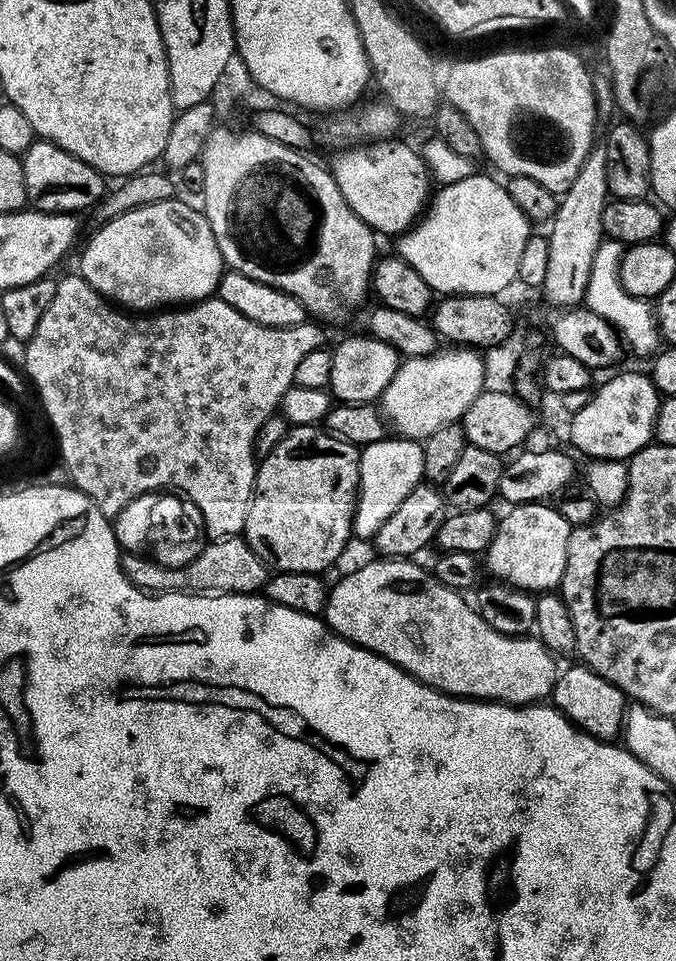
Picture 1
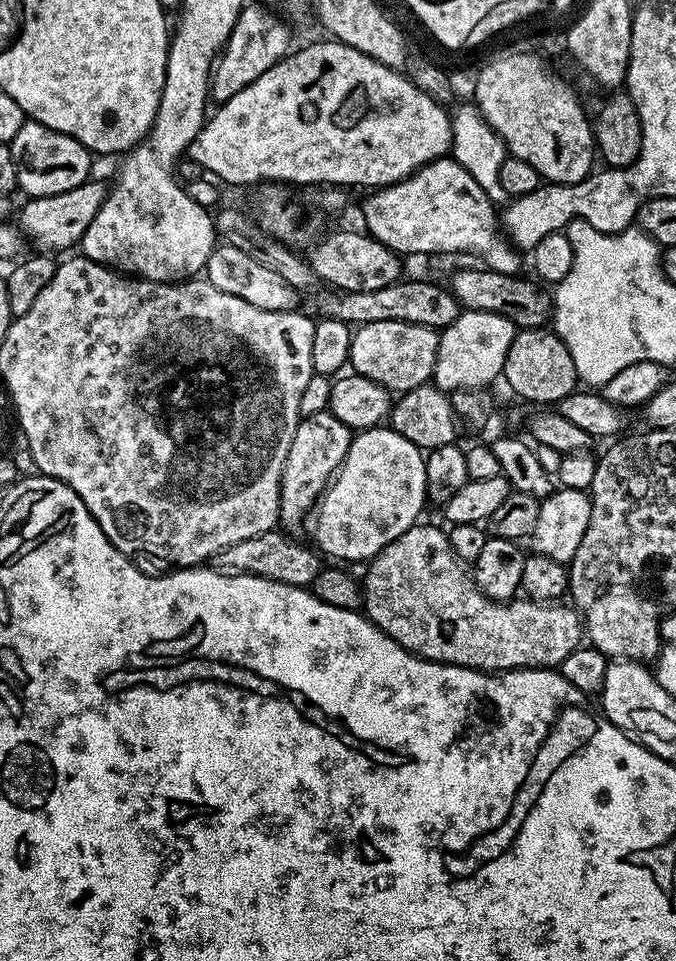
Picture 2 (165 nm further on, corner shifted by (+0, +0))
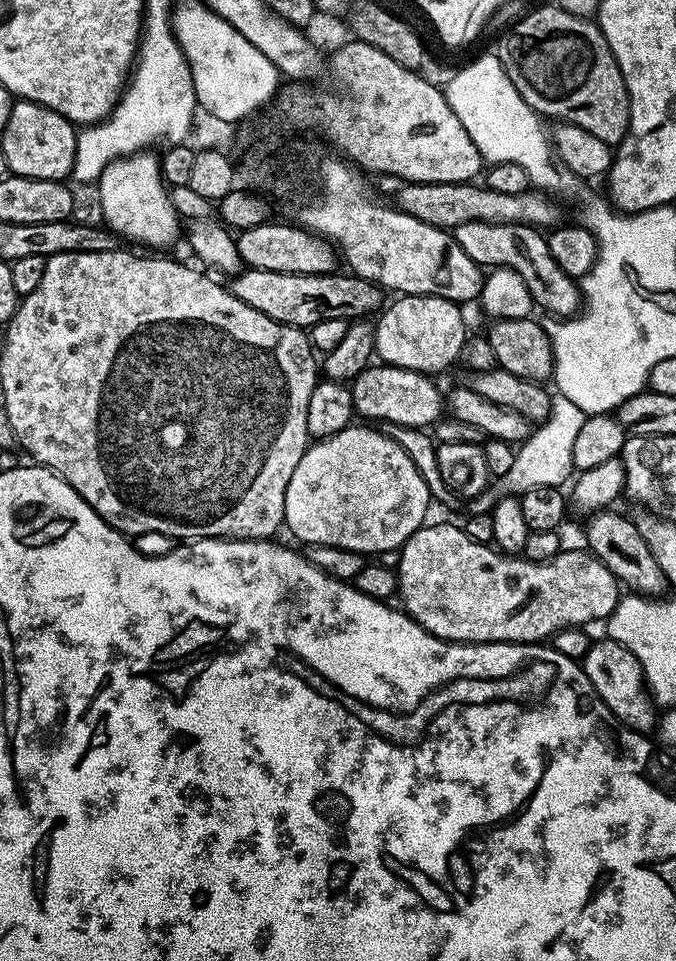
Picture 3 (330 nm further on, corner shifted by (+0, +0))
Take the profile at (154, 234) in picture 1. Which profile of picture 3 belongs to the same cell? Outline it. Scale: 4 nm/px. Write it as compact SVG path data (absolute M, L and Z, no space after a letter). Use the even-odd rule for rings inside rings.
M152 150L135 152L133 156L124 156L106 166L98 181L100 212L104 215L103 223L125 241L133 240L136 244L145 244L148 247L145 249L148 250L164 250L160 248L170 247L179 236L181 239L182 218L174 210L169 185L164 182L161 157L154 153Z

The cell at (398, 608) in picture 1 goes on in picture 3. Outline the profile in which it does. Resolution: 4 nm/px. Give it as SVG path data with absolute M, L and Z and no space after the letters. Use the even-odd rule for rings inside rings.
M459 523L431 524L418 529L399 549L400 564L398 563L396 568L396 577L400 579L398 600L401 600L399 603L402 605L403 611L407 612L408 617L414 622L418 622L418 626L422 626L438 638L452 641L453 644L539 644L547 641L555 632L560 632L564 628L589 626L588 624L594 623L595 620L607 621L622 595L620 581L616 579L614 574L610 574L610 570L606 570L606 566L598 557L587 550L581 550L581 552L562 550L554 558L546 561L545 564L530 562L516 554L501 554L492 544L474 542L474 538L470 538L464 533L463 527Z

